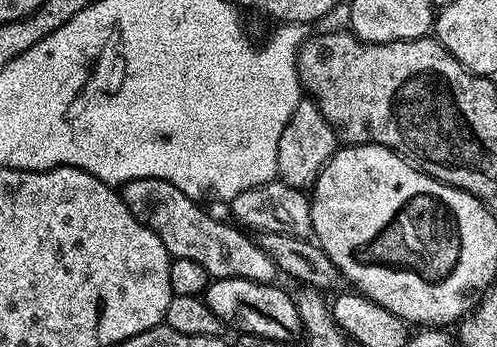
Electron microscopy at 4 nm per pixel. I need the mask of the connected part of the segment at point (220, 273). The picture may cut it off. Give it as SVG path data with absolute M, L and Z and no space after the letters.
M139 178L124 183L122 197L126 208L144 226L149 226L162 240L172 258L198 260L213 279L241 278L255 282L272 282L278 271L270 256L255 241L247 238L239 225L227 226L203 210L195 198L186 196L164 178Z

